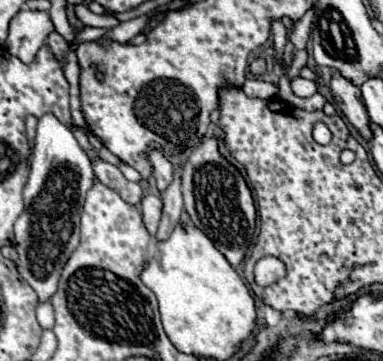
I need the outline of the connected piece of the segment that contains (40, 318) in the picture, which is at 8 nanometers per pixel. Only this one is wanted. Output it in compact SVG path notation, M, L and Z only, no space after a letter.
M43 302L37 306L37 322L43 330L51 328L55 324L55 318L53 318L53 308L49 302Z

